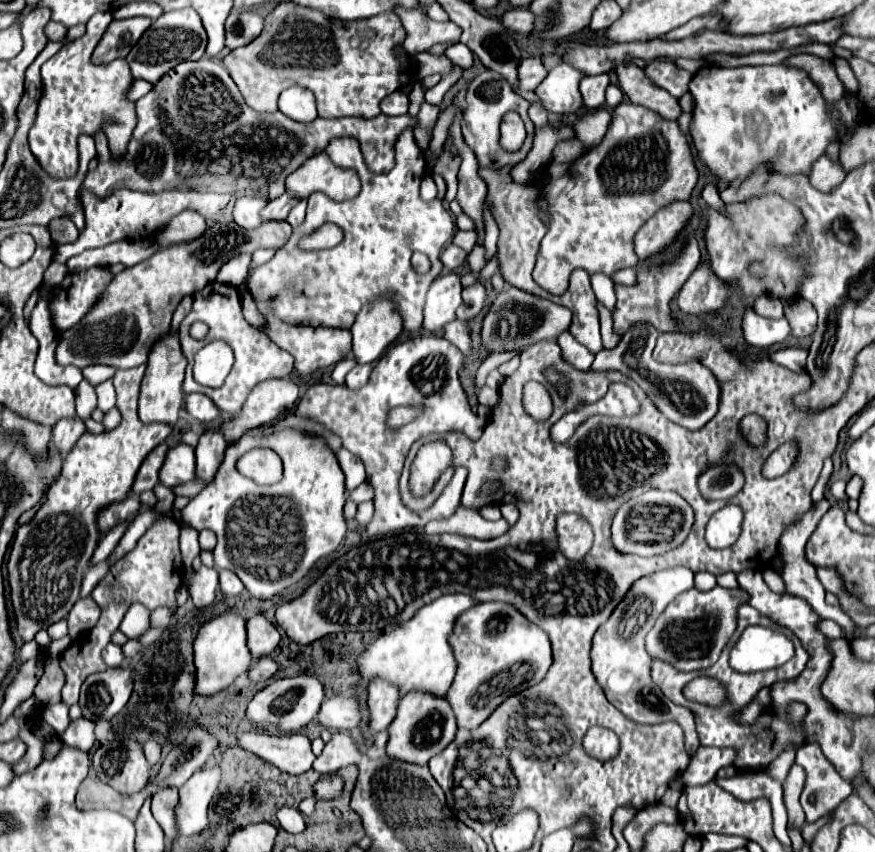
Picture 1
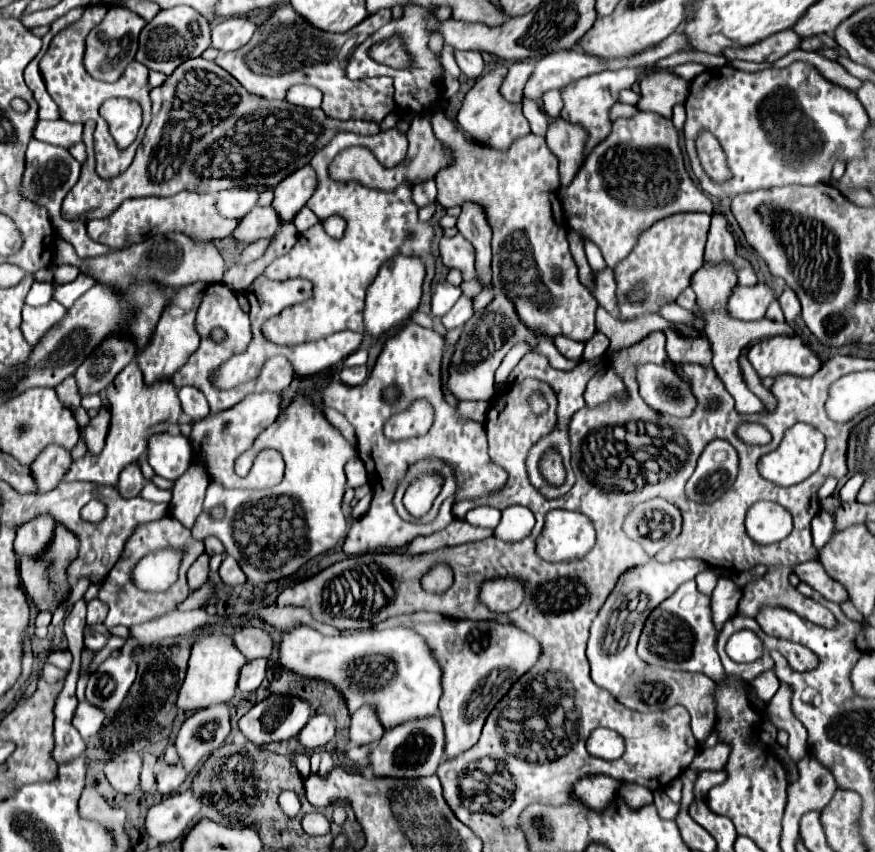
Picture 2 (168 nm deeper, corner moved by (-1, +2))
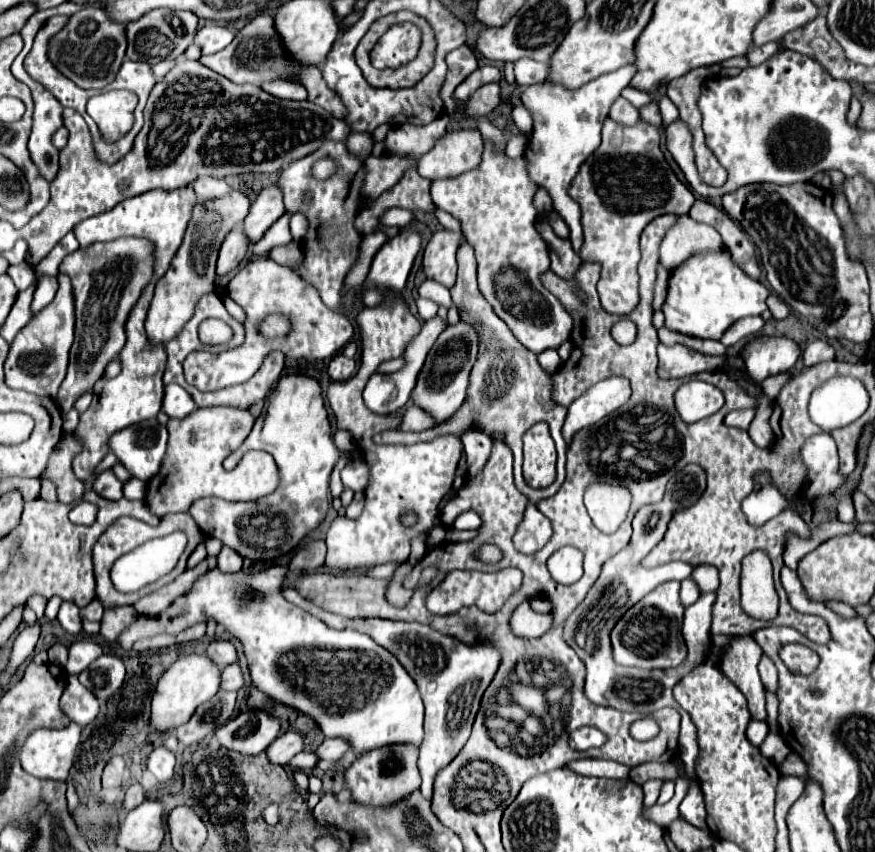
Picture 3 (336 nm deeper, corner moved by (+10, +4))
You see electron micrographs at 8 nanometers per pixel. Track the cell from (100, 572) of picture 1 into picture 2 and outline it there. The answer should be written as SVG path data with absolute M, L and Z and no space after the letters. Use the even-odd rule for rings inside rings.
M78 600L64 620L64 636L66 636L68 650L72 652L76 666L80 666L80 654L84 650L84 644L82 644L84 626L86 626L86 604L84 600Z

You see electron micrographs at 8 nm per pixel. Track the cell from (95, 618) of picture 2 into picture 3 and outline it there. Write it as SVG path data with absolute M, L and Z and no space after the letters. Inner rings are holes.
M93 600L93 602L89 602L83 610L81 610L81 614L83 614L83 618L87 618L87 620L101 620L103 618L103 606L101 606L101 602L99 600Z

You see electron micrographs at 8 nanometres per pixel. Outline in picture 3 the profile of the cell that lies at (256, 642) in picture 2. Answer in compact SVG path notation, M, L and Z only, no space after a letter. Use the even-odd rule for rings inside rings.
M213 640L207 648L207 656L219 666L225 668L233 662L237 662L237 650L229 640Z

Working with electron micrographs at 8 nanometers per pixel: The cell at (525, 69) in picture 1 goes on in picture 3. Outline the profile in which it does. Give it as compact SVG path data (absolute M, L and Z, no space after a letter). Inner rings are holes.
M491 82L483 88L479 88L465 104L467 104L467 112L469 114L491 114L501 102L501 84L499 82Z

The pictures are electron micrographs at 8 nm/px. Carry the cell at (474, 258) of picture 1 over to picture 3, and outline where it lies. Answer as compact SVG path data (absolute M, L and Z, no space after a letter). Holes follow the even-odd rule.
M429 278L419 286L419 296L429 298L429 300L441 304L441 306L447 306L447 308L453 304L453 302L451 302L449 288L445 288L443 284L439 284L439 282L435 282L435 280L429 280Z

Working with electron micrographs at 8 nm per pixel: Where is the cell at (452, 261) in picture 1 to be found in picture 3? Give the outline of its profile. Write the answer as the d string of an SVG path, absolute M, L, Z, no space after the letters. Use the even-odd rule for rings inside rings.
M439 230L431 236L425 254L423 254L423 270L427 278L433 278L447 288L455 284L457 276L457 262L455 262L455 252L459 246L459 232L451 230Z

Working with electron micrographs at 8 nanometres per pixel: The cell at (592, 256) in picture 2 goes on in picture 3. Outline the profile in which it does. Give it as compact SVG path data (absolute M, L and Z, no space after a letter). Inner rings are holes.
M627 64L615 72L607 72L595 80L589 80L585 86L575 90L565 88L555 82L541 82L535 86L527 86L521 94L521 102L533 112L533 134L529 146L525 150L525 158L529 160L529 176L535 184L547 188L553 198L553 208L561 214L571 230L573 250L579 252L583 246L583 230L581 230L581 212L579 206L569 198L567 188L575 178L579 166L585 162L587 154L591 154L601 142L601 126L609 114L611 104L619 98L621 90L635 76L637 66Z

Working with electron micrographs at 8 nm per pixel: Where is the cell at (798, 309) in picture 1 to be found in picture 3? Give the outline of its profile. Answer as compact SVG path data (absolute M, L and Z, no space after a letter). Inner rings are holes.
M771 294L771 296L767 298L767 306L769 306L769 310L771 310L771 314L773 314L775 320L783 320L783 318L789 316L789 306L783 304L777 294Z

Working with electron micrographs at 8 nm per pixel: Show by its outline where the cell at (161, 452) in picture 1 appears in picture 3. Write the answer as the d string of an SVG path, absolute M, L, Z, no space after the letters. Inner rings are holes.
M111 470L101 472L95 480L93 480L93 490L107 498L107 500L121 500L123 498L123 482L119 482L115 478L115 474L111 474Z

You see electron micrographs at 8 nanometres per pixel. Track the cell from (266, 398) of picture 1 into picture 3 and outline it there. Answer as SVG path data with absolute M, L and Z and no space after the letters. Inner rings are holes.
M231 406L197 408L183 420L169 420L167 456L157 476L147 482L145 502L159 518L169 512L187 512L189 506L203 496L219 496L223 500L257 500L271 494L279 484L278 467L273 457L260 450L247 452L231 471L223 468L223 460L237 450L255 424L251 410Z

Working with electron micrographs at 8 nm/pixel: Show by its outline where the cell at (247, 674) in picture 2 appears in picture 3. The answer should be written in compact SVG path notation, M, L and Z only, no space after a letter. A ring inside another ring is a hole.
M239 662L229 664L227 668L223 668L221 688L223 688L223 690L233 690L233 692L237 692L241 686L243 686L243 672L241 672Z

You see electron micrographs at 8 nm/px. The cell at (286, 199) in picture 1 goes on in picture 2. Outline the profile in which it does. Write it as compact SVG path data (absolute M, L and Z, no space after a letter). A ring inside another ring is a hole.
M256 206L238 222L238 226L232 230L230 236L238 244L246 246L260 238L272 238L278 226L280 226L280 220L272 206L264 206L264 208Z

